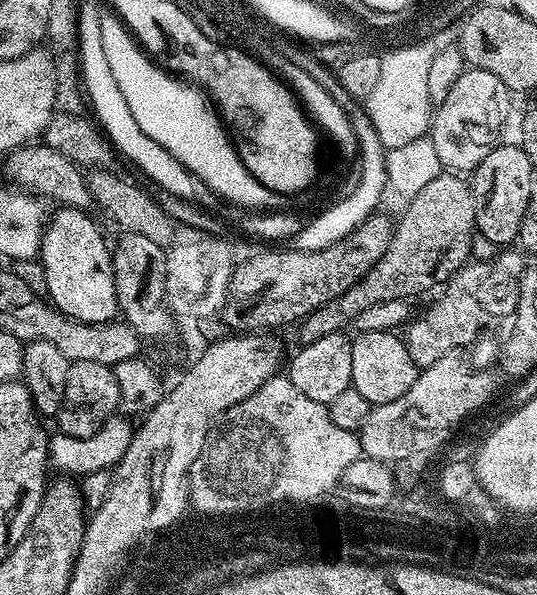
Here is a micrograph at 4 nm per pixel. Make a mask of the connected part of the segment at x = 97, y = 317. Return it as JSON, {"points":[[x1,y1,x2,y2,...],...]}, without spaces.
{"points":[[59,206,56,212,50,213,43,230,43,238,37,260,43,265,45,272,46,299,54,304,59,311,69,318,86,324,109,324,116,319,119,303,113,282,112,245,107,244,103,232,87,217,88,213,82,208]]}

